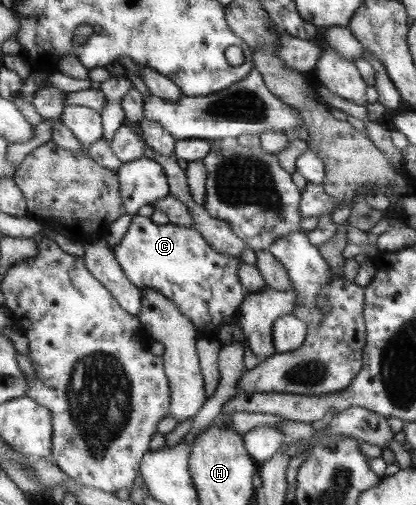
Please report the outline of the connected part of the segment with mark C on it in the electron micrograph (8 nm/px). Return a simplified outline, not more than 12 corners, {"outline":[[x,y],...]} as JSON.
{"outline":[[135,215],[112,251],[141,292],[215,339],[247,291],[242,261],[193,227]]}

